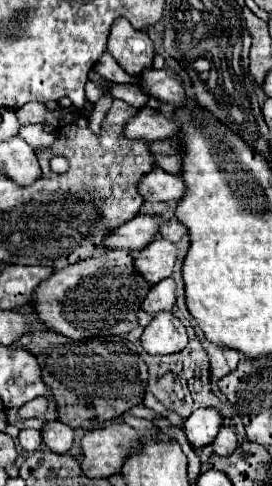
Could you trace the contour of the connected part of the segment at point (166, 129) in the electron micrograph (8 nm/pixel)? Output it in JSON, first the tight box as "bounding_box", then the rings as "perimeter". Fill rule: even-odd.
{"bounding_box":[124,106,180,142],"perimeter":[[[146,106],[140,108],[134,118],[130,118],[124,132],[128,138],[146,138],[148,142],[156,142],[174,138],[180,132],[180,126],[172,118],[166,118],[162,112]]]}

